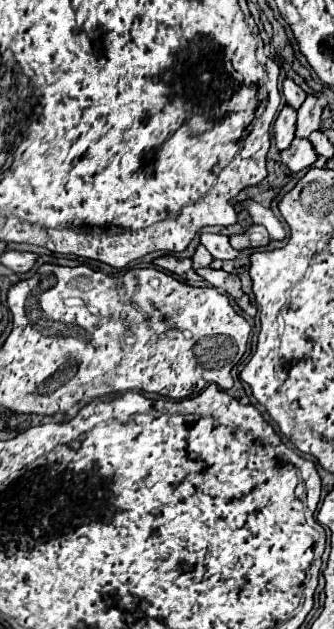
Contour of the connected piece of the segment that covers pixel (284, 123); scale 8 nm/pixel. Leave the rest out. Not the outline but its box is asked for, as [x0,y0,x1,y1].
[273,104,297,150]

